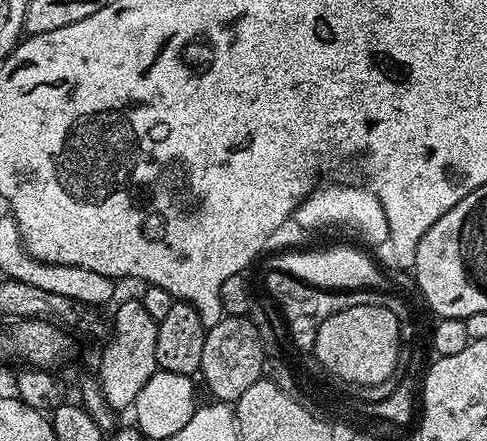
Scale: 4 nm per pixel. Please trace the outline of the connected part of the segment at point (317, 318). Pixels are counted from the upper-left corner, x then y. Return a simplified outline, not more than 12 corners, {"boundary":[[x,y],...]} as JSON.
{"boundary":[[276,270],[266,290],[298,350],[313,351],[328,316],[360,304],[388,308],[402,331],[401,297],[326,290]]}

